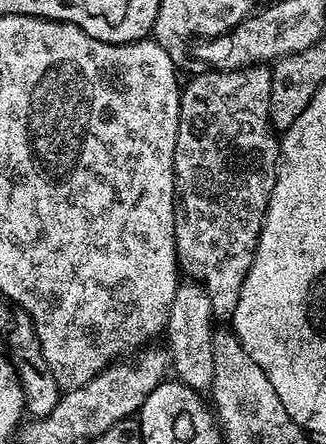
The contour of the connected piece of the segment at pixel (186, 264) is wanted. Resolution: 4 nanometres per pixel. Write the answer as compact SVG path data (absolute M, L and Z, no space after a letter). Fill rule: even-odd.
M253 64L242 69L223 69L205 71L198 77L193 77L189 82L184 82L181 90L181 106L179 107L179 127L175 139L175 159L173 160L173 175L175 178L175 193L179 200L175 205L175 247L177 248L177 264L182 274L196 279L207 291L211 299L214 318L232 318L237 310L241 288L245 277L251 271L251 263L255 259L257 244L261 238L261 228L265 226L265 212L271 199L271 191L275 187L277 167L281 163L281 142L275 132L273 120L269 117L271 107L271 75L272 68L268 64Z

